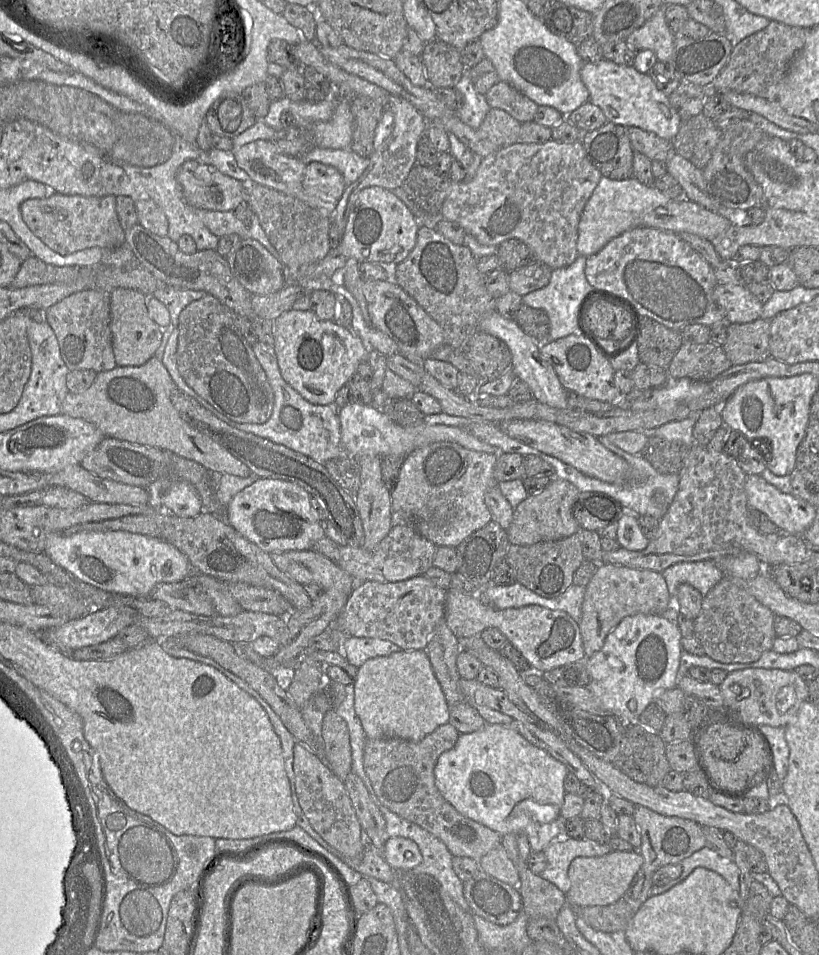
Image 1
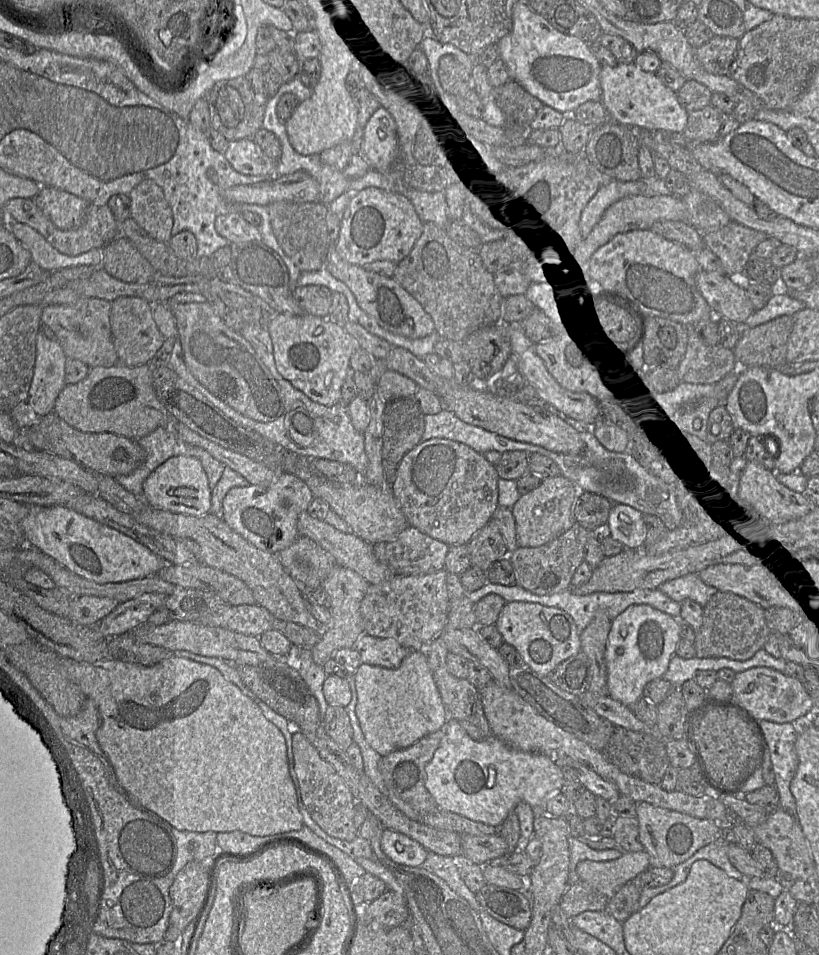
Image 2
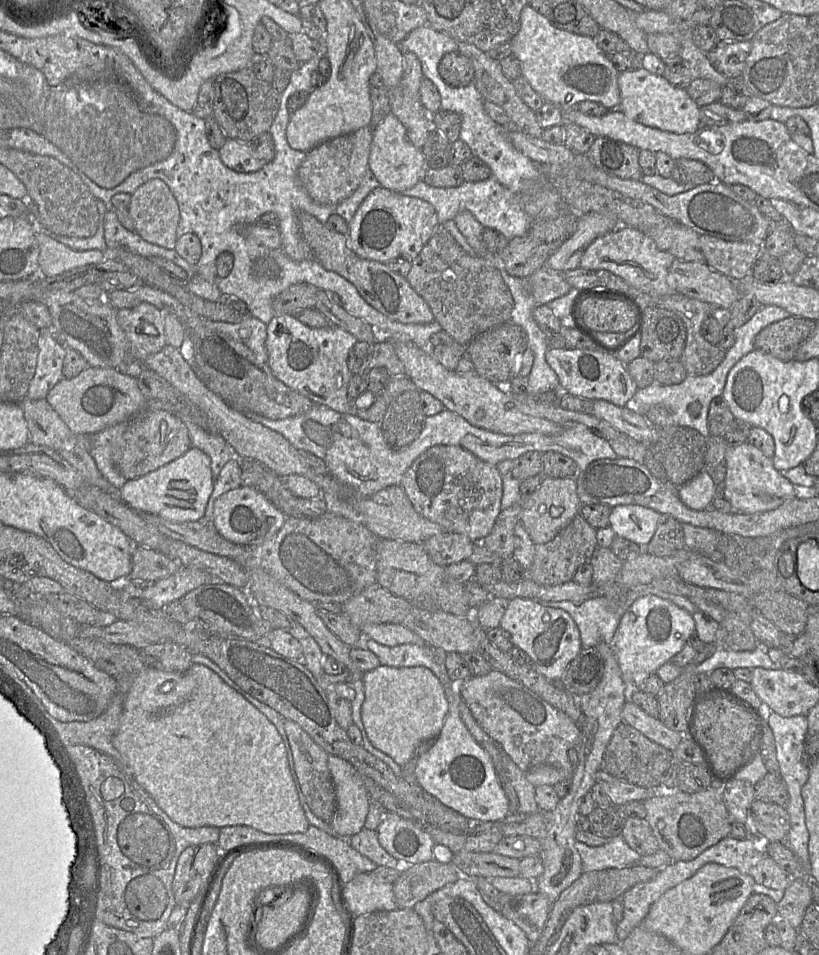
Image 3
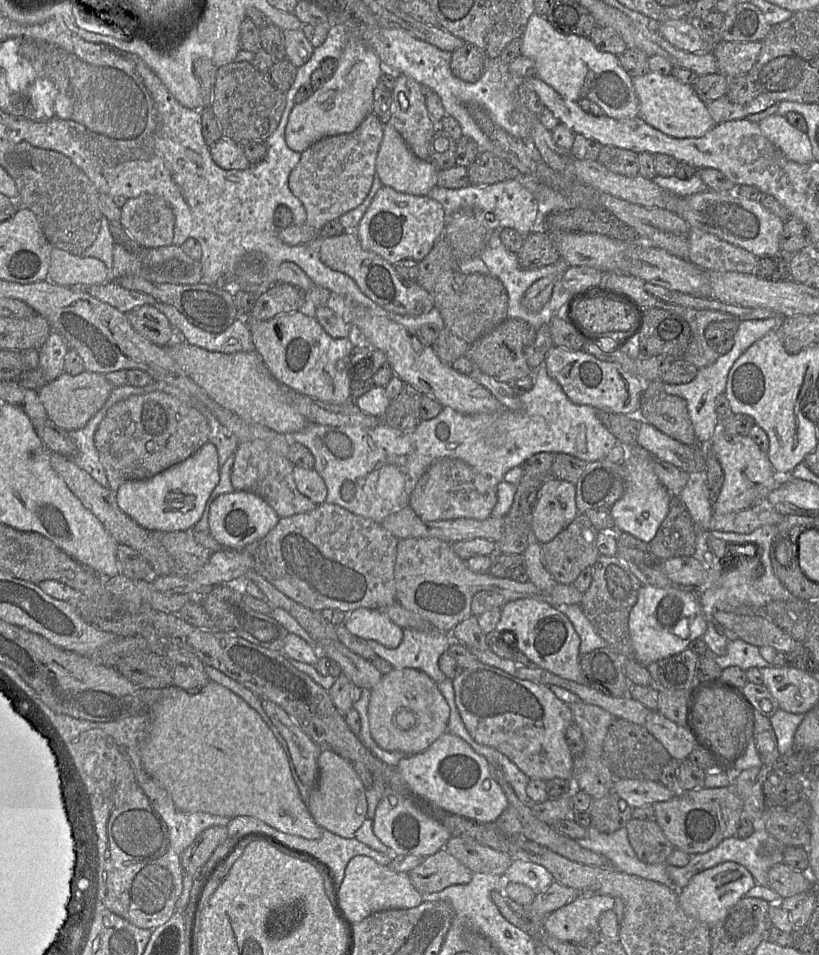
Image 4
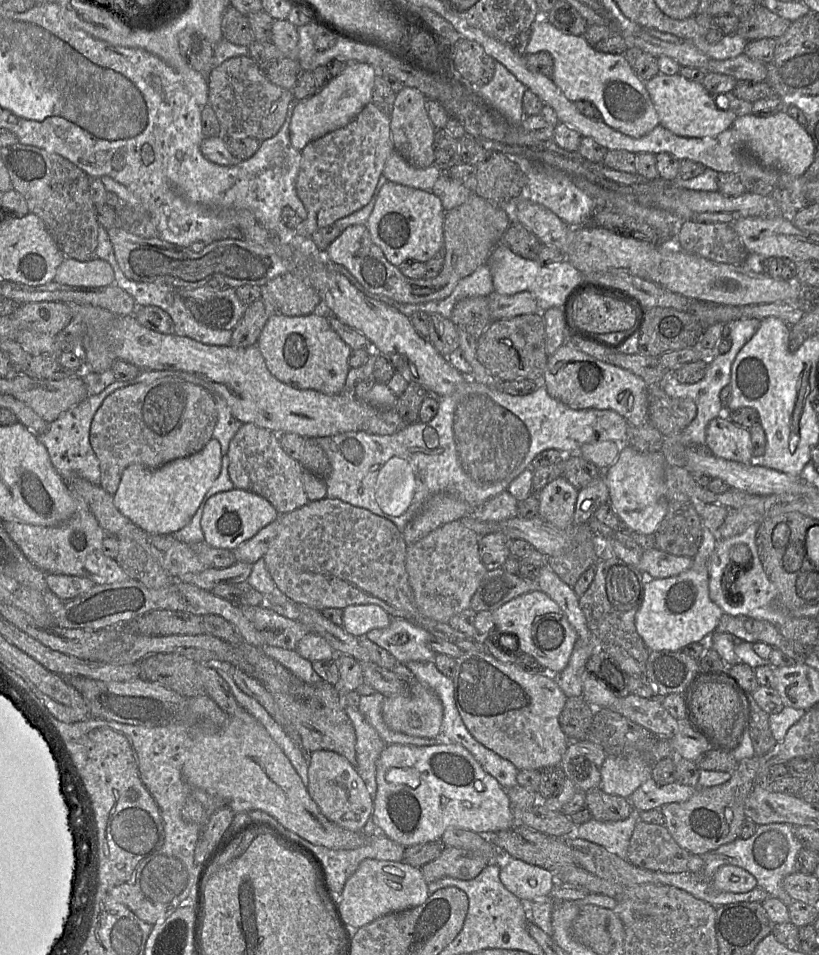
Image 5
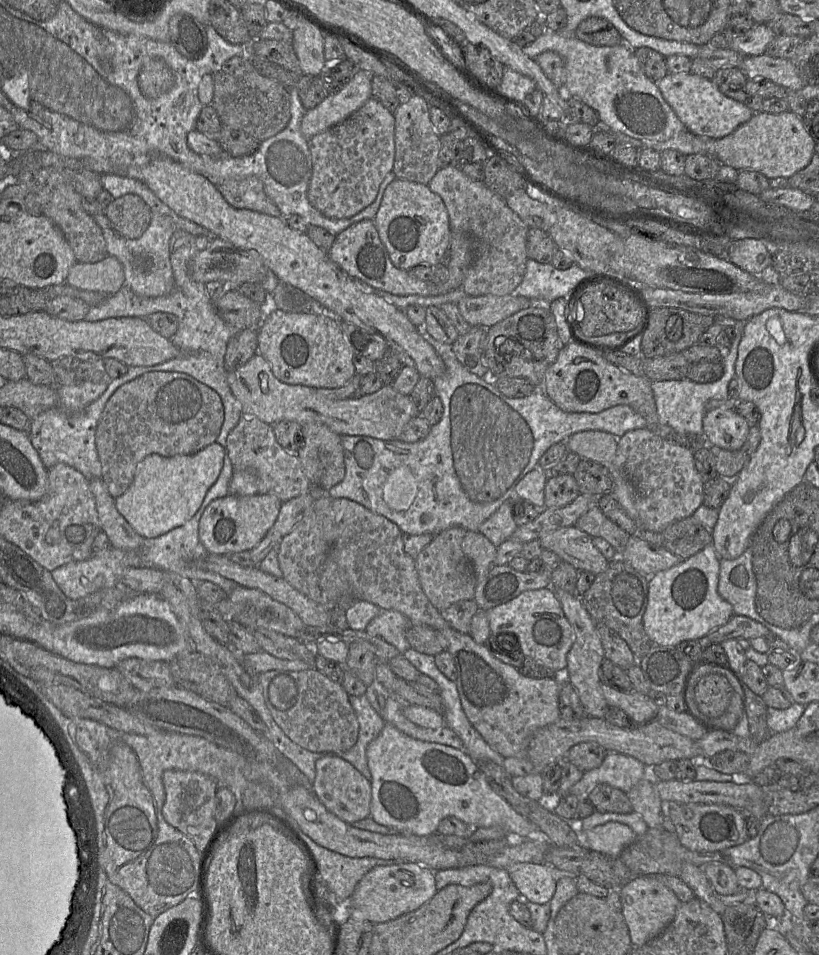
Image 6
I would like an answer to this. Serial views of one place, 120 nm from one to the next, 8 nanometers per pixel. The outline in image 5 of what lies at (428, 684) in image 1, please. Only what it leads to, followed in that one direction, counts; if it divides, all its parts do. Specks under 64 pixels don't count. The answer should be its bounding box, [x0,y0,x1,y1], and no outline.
[382,680,443,738]

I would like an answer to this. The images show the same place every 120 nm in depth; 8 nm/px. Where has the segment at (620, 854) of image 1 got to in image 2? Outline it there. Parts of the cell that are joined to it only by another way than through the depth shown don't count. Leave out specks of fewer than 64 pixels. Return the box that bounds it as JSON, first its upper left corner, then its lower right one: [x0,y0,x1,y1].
[576,851,649,899]

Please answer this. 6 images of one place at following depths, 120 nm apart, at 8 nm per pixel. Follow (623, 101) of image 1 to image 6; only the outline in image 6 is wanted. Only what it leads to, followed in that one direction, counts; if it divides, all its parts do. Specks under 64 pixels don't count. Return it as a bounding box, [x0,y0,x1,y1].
[656,72,754,139]

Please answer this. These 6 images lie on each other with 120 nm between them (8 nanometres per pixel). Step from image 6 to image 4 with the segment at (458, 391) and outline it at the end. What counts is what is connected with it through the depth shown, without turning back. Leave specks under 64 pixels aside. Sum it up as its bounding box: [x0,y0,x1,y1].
[289,361,619,523]

